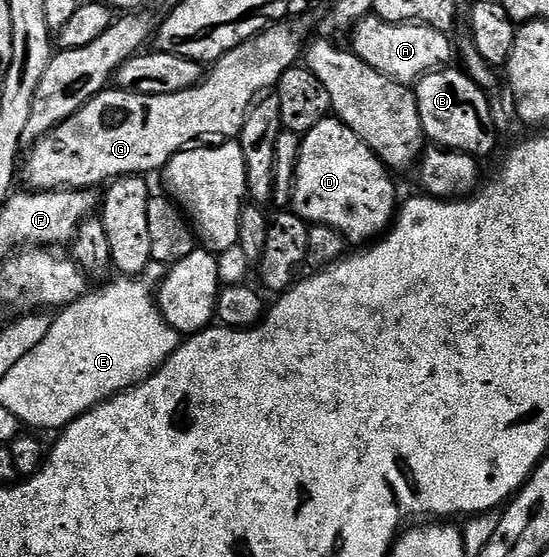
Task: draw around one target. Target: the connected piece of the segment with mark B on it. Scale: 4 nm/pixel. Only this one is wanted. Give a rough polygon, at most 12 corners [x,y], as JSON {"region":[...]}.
{"region":[[464,69],[415,93],[425,137],[474,156],[497,146],[490,95]]}

